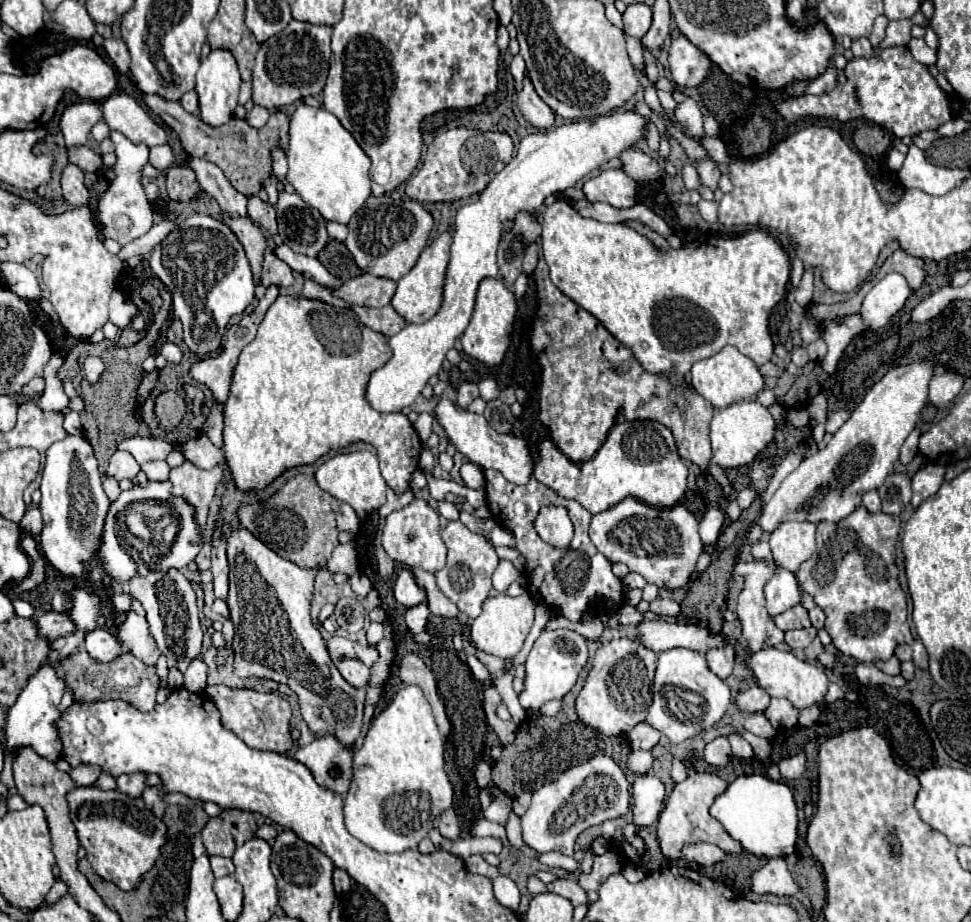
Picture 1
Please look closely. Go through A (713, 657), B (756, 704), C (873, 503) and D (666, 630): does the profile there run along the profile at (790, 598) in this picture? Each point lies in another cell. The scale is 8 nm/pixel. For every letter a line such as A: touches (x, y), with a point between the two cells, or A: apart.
A: apart
B: apart
C: apart
D: apart

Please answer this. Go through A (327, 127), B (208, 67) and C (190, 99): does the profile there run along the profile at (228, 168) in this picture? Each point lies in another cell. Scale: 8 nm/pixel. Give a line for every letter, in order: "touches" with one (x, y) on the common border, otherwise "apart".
A: touches (288, 128)
B: touches (213, 125)
C: touches (187, 111)

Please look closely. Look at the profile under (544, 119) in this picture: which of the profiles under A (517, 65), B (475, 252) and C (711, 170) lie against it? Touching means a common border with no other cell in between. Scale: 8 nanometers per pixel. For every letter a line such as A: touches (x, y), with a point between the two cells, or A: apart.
A: touches (522, 82)
B: touches (543, 130)
C: apart

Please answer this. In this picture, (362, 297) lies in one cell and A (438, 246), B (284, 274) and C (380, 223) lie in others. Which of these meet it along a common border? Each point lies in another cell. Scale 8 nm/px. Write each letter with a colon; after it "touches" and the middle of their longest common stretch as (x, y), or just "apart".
A: touches (393, 293)
B: apart
C: touches (379, 276)

